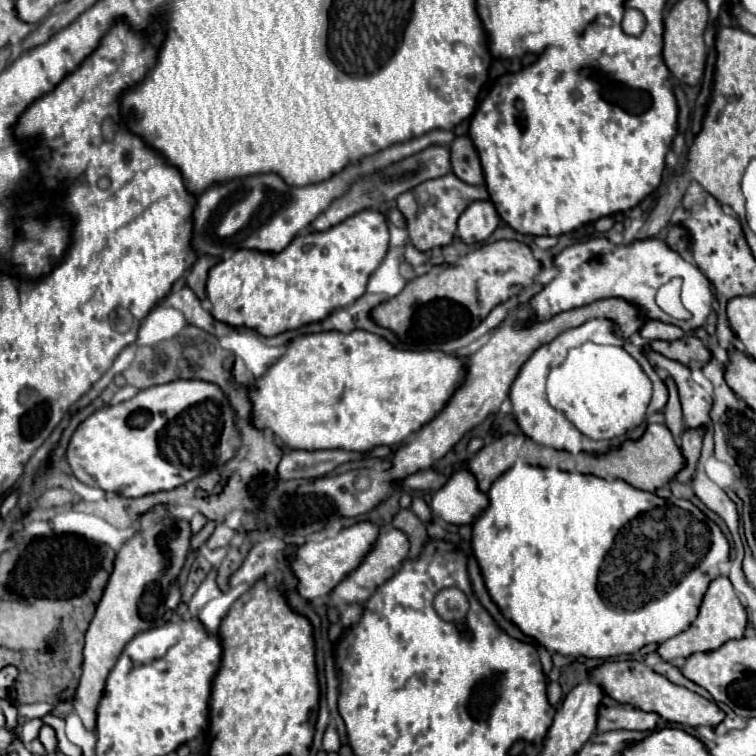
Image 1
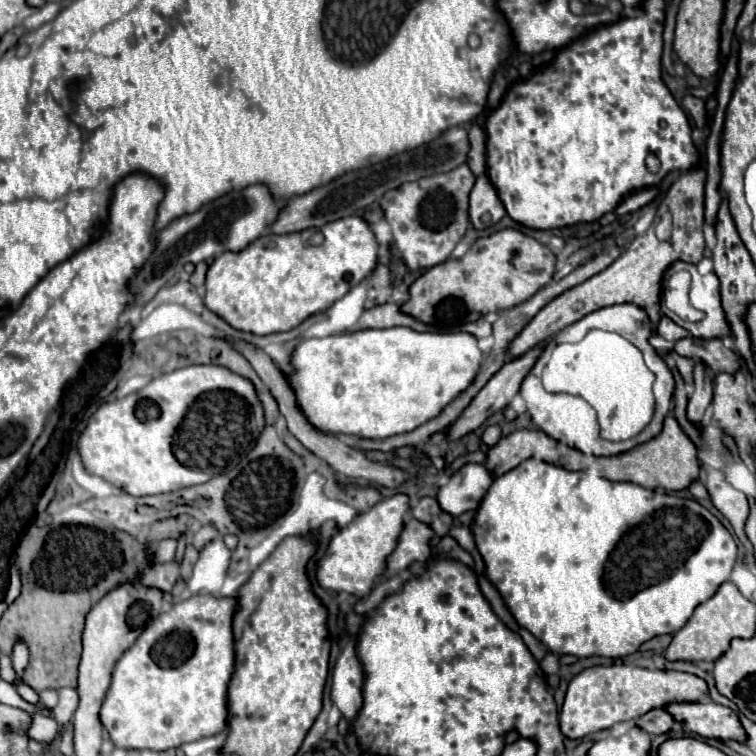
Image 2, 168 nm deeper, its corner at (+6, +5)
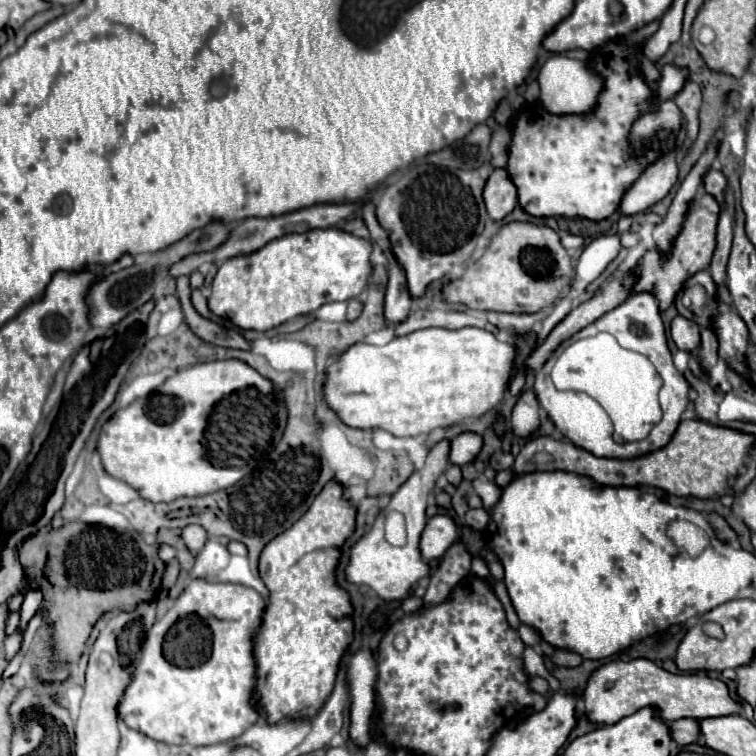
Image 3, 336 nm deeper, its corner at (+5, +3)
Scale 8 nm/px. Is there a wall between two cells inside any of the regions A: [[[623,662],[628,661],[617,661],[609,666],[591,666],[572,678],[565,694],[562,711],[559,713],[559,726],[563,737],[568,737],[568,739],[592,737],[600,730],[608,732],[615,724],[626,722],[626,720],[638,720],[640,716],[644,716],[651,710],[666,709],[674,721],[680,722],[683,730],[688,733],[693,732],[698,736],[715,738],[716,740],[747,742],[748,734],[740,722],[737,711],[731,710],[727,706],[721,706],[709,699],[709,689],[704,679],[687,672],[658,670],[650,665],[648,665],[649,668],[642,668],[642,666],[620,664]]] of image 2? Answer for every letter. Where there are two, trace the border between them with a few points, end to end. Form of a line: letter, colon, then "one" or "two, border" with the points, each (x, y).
A: two, border (708, 699), (704, 698), (698, 702), (674, 702), (664, 708)

